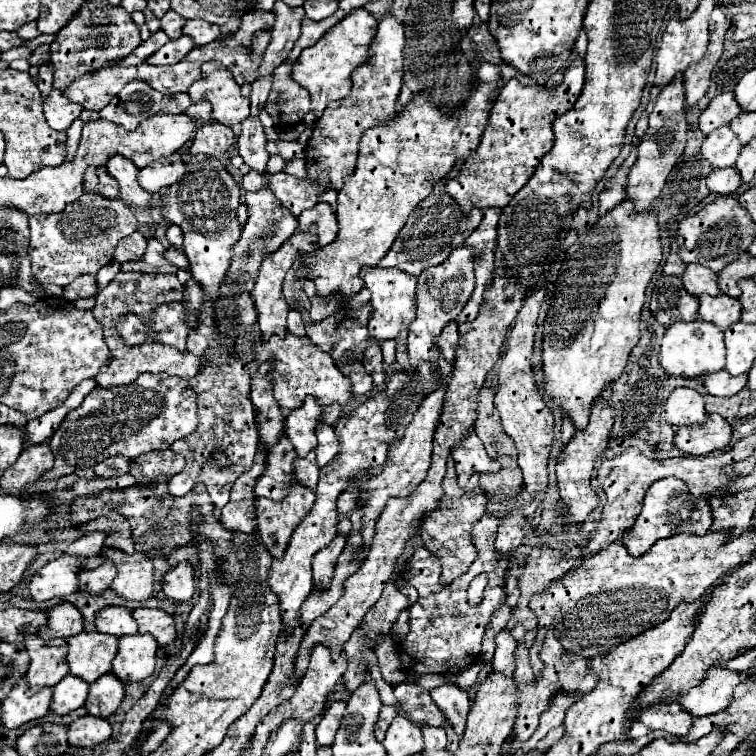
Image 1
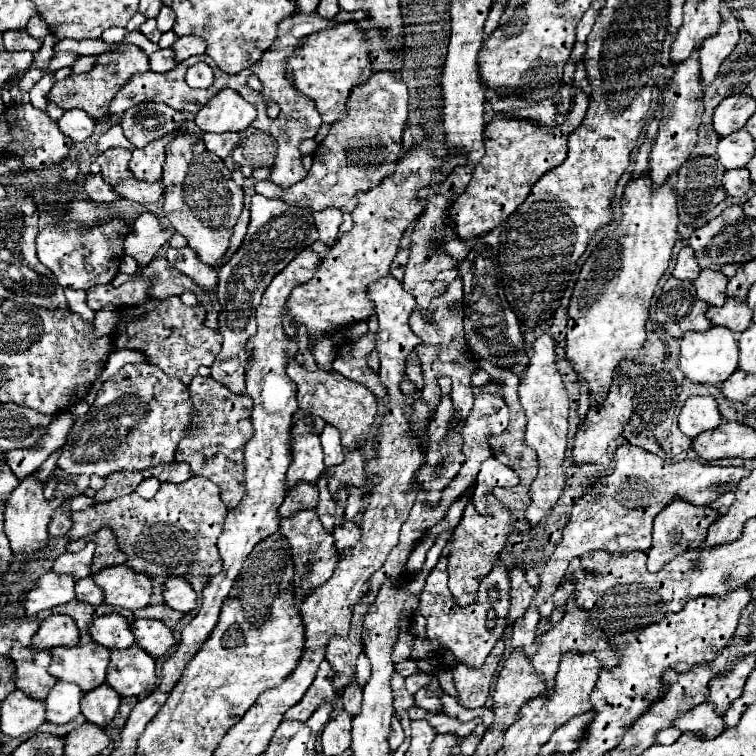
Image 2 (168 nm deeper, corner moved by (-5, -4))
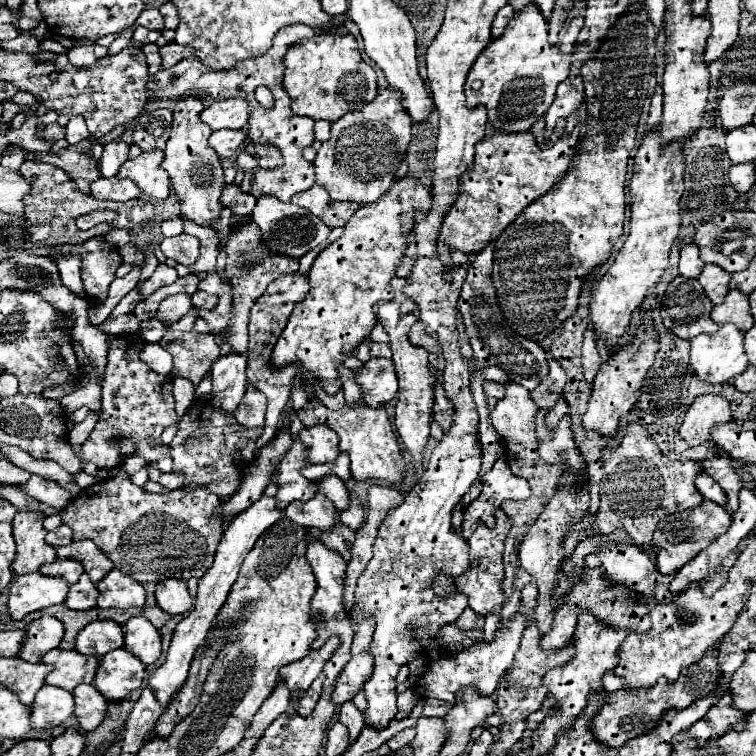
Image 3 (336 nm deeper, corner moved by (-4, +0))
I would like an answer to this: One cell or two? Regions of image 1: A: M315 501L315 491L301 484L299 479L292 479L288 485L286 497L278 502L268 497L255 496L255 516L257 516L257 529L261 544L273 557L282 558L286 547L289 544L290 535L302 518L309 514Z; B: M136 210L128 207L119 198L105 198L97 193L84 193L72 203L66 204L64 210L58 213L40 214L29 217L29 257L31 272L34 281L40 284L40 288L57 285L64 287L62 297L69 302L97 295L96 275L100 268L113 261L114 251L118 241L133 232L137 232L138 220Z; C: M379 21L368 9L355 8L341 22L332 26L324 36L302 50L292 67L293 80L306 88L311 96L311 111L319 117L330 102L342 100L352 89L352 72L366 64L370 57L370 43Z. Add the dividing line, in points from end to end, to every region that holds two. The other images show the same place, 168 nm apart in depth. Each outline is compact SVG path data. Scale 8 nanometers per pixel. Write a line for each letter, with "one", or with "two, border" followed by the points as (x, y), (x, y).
A: one
B: two, border (95, 275), (80, 274), (64, 287)
C: one

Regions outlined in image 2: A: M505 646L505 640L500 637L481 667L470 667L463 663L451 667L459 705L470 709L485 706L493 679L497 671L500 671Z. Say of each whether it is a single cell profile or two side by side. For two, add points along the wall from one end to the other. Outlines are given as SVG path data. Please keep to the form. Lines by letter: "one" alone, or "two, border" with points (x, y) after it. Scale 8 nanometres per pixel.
A: one

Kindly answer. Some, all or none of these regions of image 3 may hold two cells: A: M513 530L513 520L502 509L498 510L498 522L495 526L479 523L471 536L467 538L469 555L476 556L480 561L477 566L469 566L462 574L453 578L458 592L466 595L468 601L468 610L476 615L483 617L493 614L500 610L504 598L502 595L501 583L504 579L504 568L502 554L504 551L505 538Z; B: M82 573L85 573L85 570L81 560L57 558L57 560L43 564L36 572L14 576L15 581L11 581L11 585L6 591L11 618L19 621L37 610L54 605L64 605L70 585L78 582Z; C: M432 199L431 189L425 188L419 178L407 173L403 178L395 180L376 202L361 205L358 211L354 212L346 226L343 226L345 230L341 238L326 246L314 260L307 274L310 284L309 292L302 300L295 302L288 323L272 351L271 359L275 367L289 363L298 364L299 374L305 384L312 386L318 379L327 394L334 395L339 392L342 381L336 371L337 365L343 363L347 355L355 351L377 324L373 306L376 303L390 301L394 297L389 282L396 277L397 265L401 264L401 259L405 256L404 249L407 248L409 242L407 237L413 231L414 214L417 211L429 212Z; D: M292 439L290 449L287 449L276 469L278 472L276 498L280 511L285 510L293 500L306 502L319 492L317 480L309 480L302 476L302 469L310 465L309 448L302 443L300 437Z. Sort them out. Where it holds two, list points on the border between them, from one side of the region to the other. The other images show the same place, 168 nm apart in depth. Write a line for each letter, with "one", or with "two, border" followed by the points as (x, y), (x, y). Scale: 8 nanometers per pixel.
A: one
B: two, border (37, 571), (46, 575), (61, 575), (70, 584)
C: one
D: one

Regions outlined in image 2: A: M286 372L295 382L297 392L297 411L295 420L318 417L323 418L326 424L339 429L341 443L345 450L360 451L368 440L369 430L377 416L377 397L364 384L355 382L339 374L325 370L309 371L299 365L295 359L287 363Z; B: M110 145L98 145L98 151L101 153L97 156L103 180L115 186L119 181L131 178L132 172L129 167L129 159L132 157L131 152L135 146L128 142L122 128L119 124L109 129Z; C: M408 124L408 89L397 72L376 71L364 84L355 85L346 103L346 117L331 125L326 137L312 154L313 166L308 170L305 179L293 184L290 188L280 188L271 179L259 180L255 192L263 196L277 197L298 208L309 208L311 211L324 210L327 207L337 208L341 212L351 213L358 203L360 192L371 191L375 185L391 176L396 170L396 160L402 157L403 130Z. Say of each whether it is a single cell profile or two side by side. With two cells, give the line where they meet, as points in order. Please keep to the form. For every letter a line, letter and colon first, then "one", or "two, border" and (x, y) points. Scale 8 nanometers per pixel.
A: one
B: two, border (100, 152), (113, 146), (124, 147), (130, 152)
C: one

